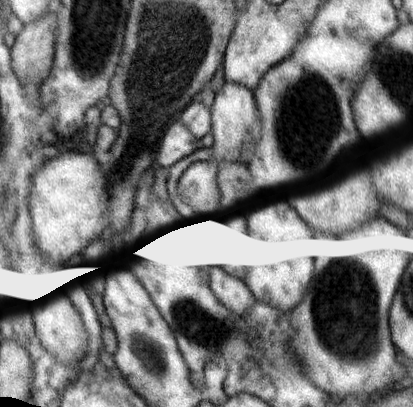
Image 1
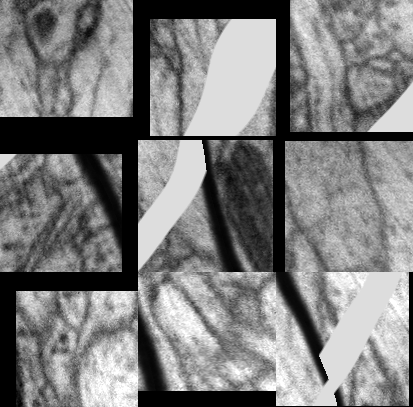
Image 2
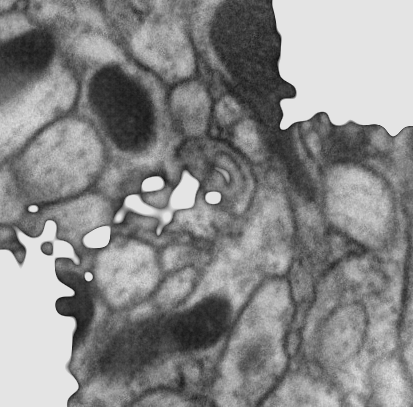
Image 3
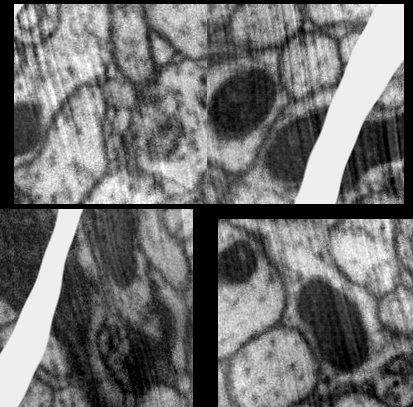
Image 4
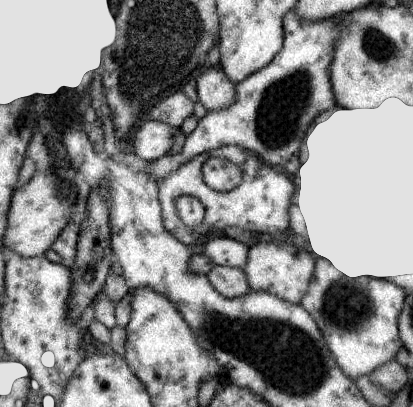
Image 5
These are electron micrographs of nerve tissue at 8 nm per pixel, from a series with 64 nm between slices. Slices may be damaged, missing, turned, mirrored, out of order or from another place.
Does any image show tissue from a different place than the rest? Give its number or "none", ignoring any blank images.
2

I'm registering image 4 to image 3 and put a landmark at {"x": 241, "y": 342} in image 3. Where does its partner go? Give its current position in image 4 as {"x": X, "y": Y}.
{"x": 60, "y": 147}

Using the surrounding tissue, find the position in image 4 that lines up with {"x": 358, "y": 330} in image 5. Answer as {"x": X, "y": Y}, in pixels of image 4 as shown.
{"x": 232, "y": 122}

